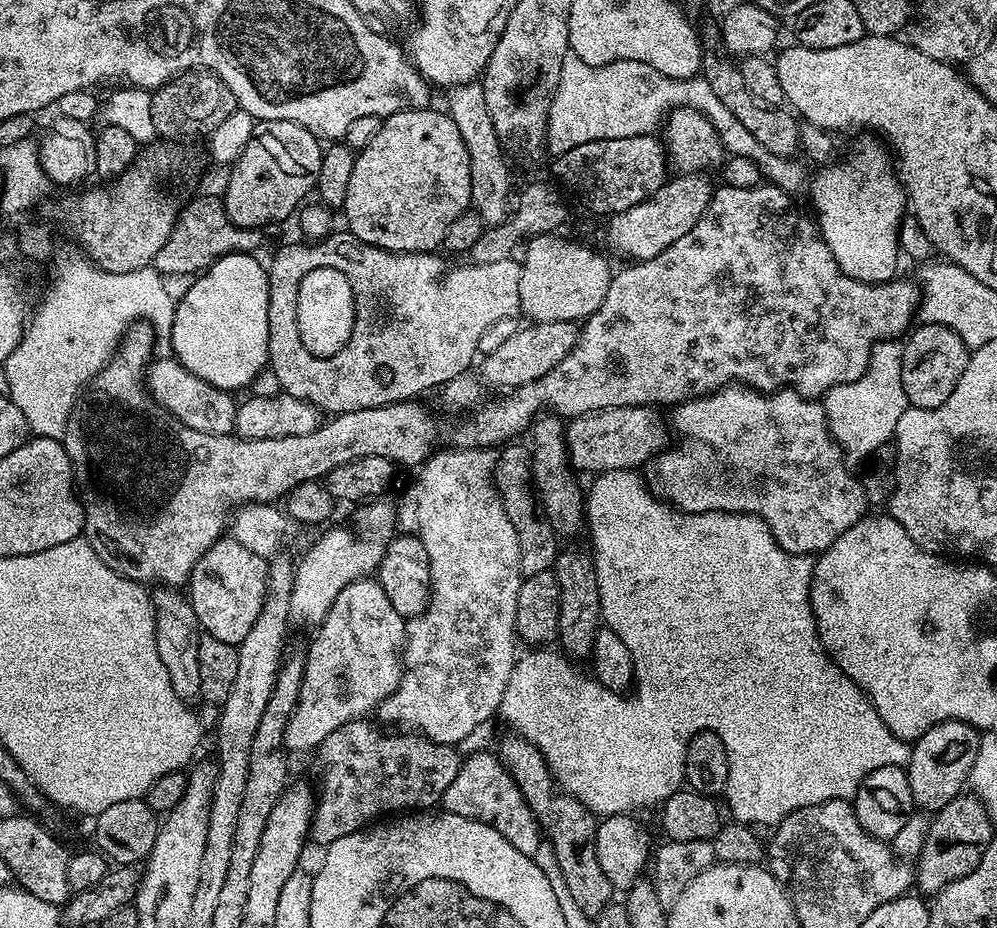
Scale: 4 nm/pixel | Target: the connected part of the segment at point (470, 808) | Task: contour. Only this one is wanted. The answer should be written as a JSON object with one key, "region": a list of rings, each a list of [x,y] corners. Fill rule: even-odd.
{"region":[[[476,752],[465,759],[458,770],[458,778],[446,786],[446,794],[442,801],[443,811],[458,814],[462,818],[470,818],[498,830],[514,846],[514,850],[522,850],[522,854],[535,857],[538,846],[542,842],[542,829],[536,815],[530,810],[522,790],[508,773],[499,755],[488,752]]]}

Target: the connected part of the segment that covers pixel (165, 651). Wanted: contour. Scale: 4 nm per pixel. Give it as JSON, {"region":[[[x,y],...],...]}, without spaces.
{"region":[[[160,586],[151,593],[154,610],[154,638],[158,658],[162,658],[162,666],[166,666],[166,674],[170,674],[170,684],[174,692],[183,700],[192,702],[200,696],[200,679],[198,678],[198,642],[202,629],[194,614],[194,606],[183,591],[172,586]]]}

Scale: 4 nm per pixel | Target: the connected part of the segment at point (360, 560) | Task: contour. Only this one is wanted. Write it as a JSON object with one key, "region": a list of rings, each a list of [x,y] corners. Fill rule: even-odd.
{"region":[[[364,502],[355,510],[356,512],[356,536],[348,528],[329,527],[324,537],[309,550],[304,556],[304,561],[296,564],[296,577],[294,578],[294,590],[292,591],[292,616],[300,619],[304,624],[318,626],[326,618],[330,606],[334,606],[334,598],[346,590],[346,586],[371,577],[382,562],[382,554],[388,548],[388,541],[397,535],[396,508],[392,504],[380,504],[382,502]]]}

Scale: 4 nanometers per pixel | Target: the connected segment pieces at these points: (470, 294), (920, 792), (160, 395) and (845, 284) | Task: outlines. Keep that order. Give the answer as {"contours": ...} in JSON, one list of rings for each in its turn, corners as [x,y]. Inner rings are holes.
{"contours":[[[[347,230],[333,231],[331,235],[324,237],[319,242],[302,242],[304,244],[292,244],[289,248],[280,248],[276,252],[276,257],[272,260],[272,265],[267,265],[268,274],[268,364],[270,372],[276,375],[276,380],[281,384],[283,395],[293,396],[299,400],[304,400],[308,404],[313,404],[321,413],[339,414],[341,412],[353,412],[354,410],[366,410],[367,408],[385,408],[387,404],[397,404],[399,400],[416,400],[420,398],[423,392],[428,392],[431,388],[439,389],[445,384],[449,384],[454,378],[465,375],[469,371],[468,368],[472,364],[472,359],[477,359],[478,338],[486,330],[486,326],[492,326],[494,322],[498,322],[507,316],[515,317],[521,311],[519,302],[519,274],[521,265],[515,259],[506,261],[491,262],[485,265],[464,262],[457,268],[452,268],[444,276],[444,260],[440,254],[431,252],[387,252],[381,248],[372,248],[368,244],[363,244],[353,232]],[[315,268],[329,268],[330,270],[338,270],[342,274],[346,274],[346,282],[350,282],[350,286],[354,292],[356,299],[356,317],[354,318],[354,326],[350,334],[349,341],[346,342],[344,349],[339,350],[333,357],[315,357],[314,354],[304,356],[304,352],[296,352],[296,348],[292,348],[292,344],[288,344],[288,360],[284,360],[284,332],[290,327],[290,302],[295,301],[296,291],[298,290],[298,282],[302,282],[302,278]]],[[[947,720],[930,726],[926,734],[922,734],[914,741],[908,752],[906,771],[910,778],[912,802],[917,809],[935,814],[942,806],[946,806],[946,802],[950,802],[965,791],[972,775],[974,758],[978,758],[981,735],[981,729],[966,722]]],[[[153,359],[146,373],[146,391],[157,405],[162,406],[163,411],[173,416],[178,422],[190,426],[190,430],[198,430],[202,434],[214,434],[215,436],[227,436],[235,429],[237,401],[233,393],[224,392],[206,383],[202,378],[190,374],[180,365],[179,360]]],[[[767,182],[758,183],[752,188],[717,187],[712,193],[712,201],[708,203],[704,216],[696,223],[694,230],[690,230],[690,234],[682,234],[682,238],[666,246],[662,254],[649,260],[629,263],[627,265],[629,268],[622,269],[620,273],[617,271],[613,275],[601,306],[583,321],[576,338],[576,345],[572,347],[570,354],[566,354],[566,358],[562,358],[562,362],[558,362],[558,366],[554,366],[554,370],[550,370],[550,374],[529,384],[523,384],[511,394],[501,395],[504,396],[501,400],[488,405],[485,403],[471,413],[472,420],[464,424],[463,443],[491,449],[495,449],[496,444],[507,445],[513,438],[519,437],[516,436],[519,432],[527,433],[533,421],[545,410],[560,418],[571,418],[587,412],[601,412],[607,408],[643,408],[657,406],[656,404],[675,406],[684,403],[685,400],[711,396],[720,388],[729,386],[755,388],[756,391],[765,394],[778,392],[782,388],[793,388],[805,398],[823,398],[835,384],[845,384],[862,378],[862,374],[866,374],[868,369],[868,359],[872,349],[881,340],[903,337],[913,327],[920,306],[919,287],[913,281],[911,284],[908,280],[900,280],[901,278],[893,278],[886,284],[863,284],[850,278],[840,269],[838,262],[834,262],[834,254],[830,254],[828,243],[820,236],[820,229],[816,227],[813,217],[803,216],[792,204],[795,204],[793,197]]]]}

